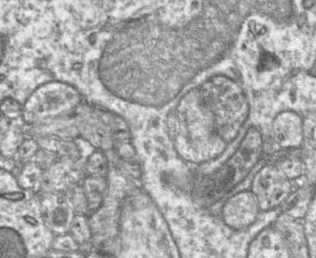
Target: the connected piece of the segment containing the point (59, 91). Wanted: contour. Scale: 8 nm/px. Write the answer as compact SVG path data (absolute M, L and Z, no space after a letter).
M50 81L37 87L21 108L21 116L31 125L67 112L83 101L78 90L61 81Z

